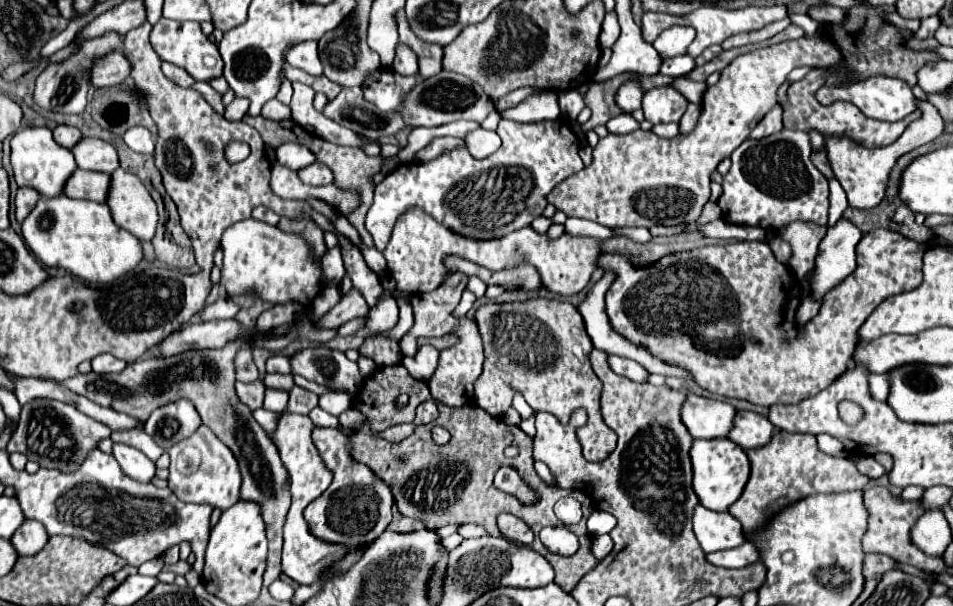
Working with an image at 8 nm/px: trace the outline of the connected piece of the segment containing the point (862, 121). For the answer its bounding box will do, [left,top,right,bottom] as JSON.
[783,68,921,147]

